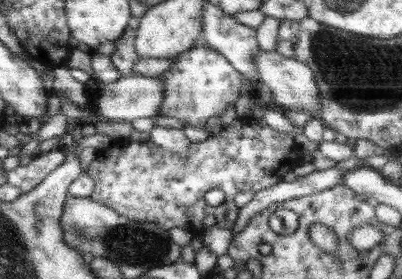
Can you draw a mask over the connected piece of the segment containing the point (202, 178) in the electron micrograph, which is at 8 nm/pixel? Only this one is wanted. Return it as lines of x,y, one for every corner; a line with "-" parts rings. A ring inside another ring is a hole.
235,120
231,128
219,133
219,136
208,137
207,140
191,143
187,147
187,161
181,160
179,153
169,151
149,141
131,141
127,146
109,146
96,154
95,160
86,169
87,174
94,180
91,199
103,206
117,211
117,214
138,218
141,222
157,223
161,228
170,230
179,226
194,236
201,234
206,227
216,224
217,228
232,228
240,210
235,205
235,196
241,190
253,190
257,193
265,188
275,186
284,180
287,173
292,172
298,165
303,165
304,158
300,154
295,139
285,132
279,132
267,126
262,120
-
213,188
225,192
225,200
219,206
211,206
204,199
205,194

